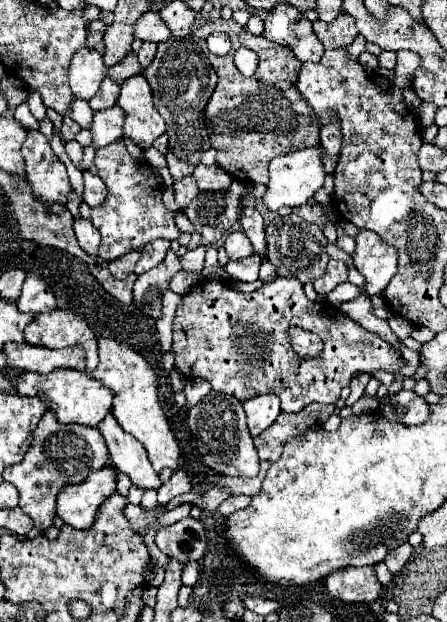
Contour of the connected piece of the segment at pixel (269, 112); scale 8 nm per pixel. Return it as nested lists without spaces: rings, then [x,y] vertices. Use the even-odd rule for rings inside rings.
[[[219,19],[217,27],[215,21],[205,23],[203,27],[193,29],[191,37],[207,53],[209,61],[213,63],[219,75],[219,83],[205,109],[205,125],[209,131],[211,147],[217,149],[217,165],[221,165],[233,179],[241,183],[267,185],[269,183],[267,165],[273,157],[319,145],[317,117],[313,115],[309,103],[295,87],[301,61],[297,61],[287,47],[269,45],[267,39],[249,33],[233,19],[229,21]],[[213,31],[223,31],[231,39],[231,51],[223,57],[209,53],[205,45],[209,33]],[[239,47],[249,47],[259,57],[259,67],[251,77],[243,77],[233,63],[233,55]]]

